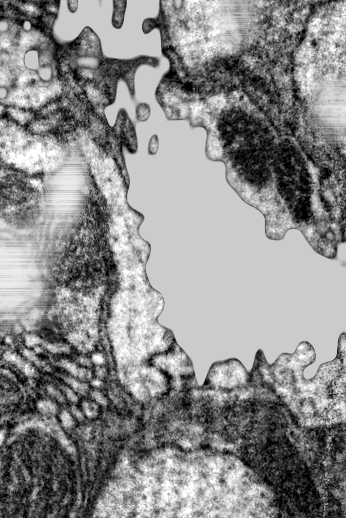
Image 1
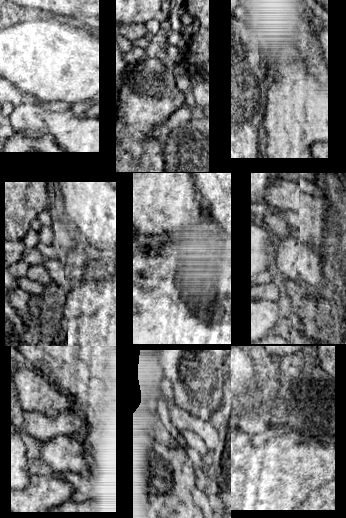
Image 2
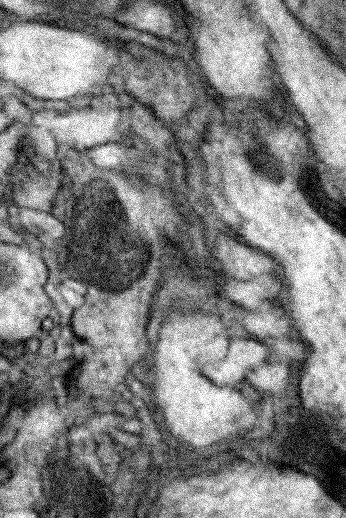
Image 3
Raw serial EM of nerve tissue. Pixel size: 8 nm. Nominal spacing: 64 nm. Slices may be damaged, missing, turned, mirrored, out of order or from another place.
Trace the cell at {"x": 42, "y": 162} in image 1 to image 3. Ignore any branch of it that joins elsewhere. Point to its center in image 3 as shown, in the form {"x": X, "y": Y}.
{"x": 85, "y": 128}

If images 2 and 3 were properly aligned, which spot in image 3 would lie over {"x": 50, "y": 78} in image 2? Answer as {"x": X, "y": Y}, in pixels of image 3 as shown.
{"x": 36, "y": 78}

